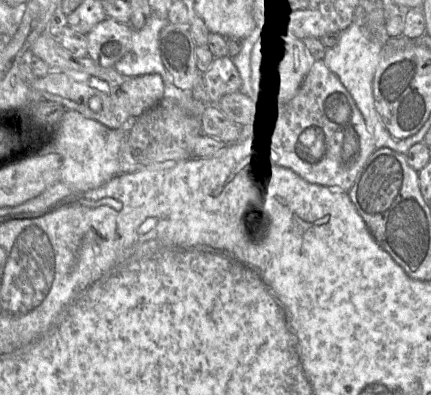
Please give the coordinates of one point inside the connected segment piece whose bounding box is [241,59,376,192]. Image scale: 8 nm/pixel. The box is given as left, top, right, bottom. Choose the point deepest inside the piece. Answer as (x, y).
(320, 134)

